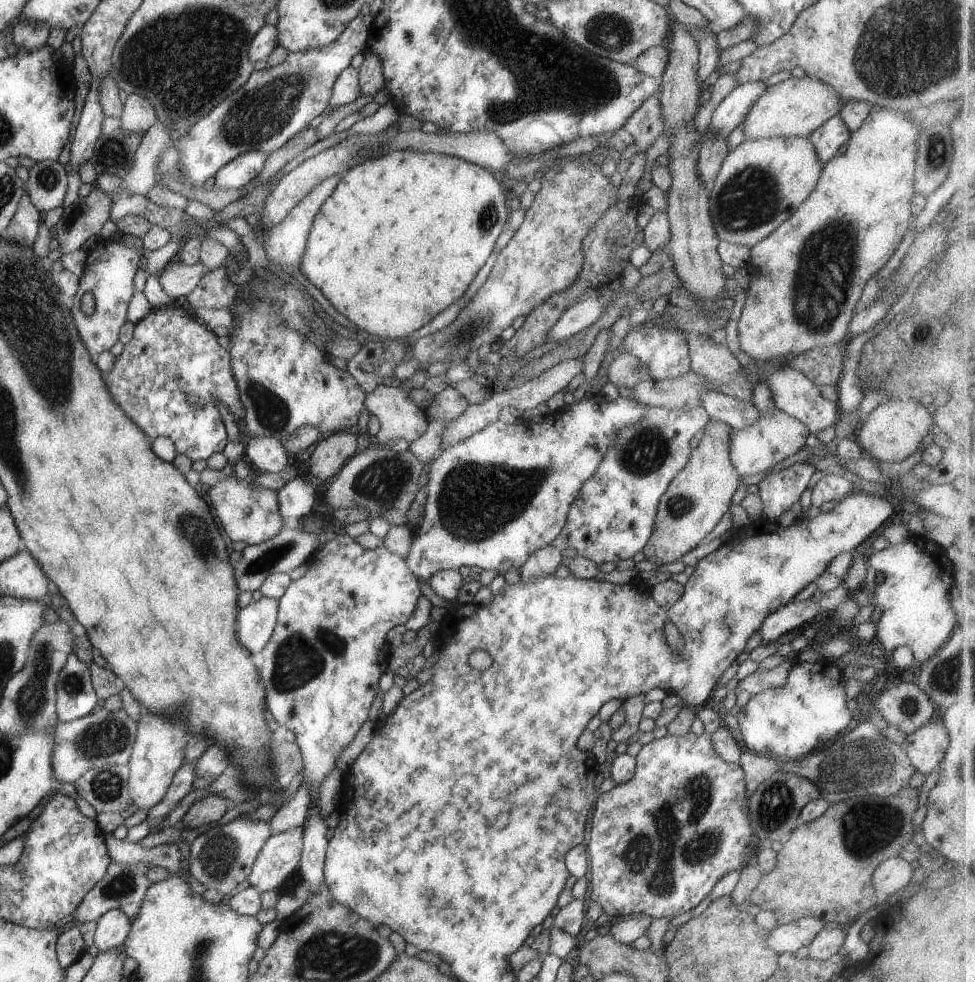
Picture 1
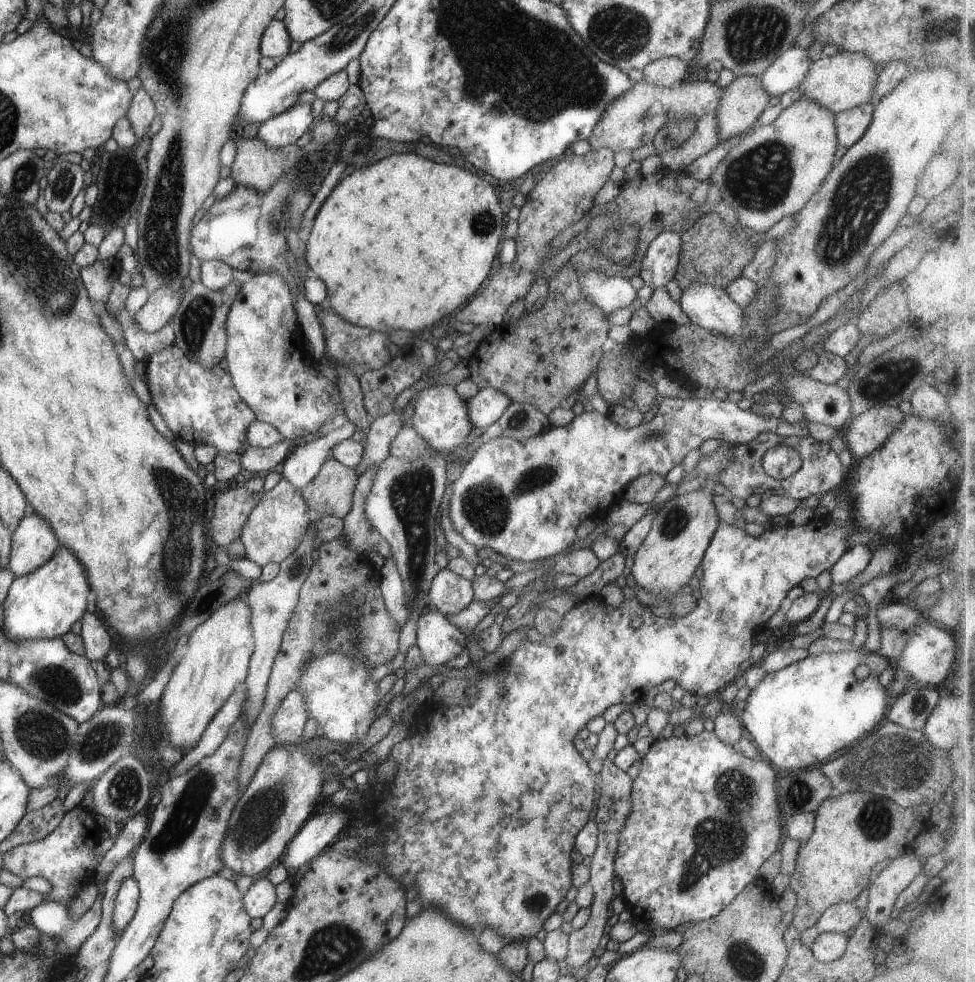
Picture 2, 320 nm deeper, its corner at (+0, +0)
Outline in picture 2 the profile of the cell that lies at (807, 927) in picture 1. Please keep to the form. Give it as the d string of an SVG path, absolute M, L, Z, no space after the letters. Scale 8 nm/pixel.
M856 900L844 901L827 908L818 919L816 927L819 933L837 932L851 937L864 918L866 916L860 912Z

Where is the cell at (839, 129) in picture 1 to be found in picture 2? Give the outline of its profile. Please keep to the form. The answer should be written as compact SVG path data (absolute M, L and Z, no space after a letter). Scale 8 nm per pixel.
M870 102L836 114L836 136L840 146L850 148L864 136L872 122L874 107L874 103Z

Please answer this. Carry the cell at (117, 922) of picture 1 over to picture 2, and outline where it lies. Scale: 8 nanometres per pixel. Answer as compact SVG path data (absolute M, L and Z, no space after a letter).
M129 876L118 889L113 912L113 921L118 933L122 932L133 920L140 894L139 882L133 876Z

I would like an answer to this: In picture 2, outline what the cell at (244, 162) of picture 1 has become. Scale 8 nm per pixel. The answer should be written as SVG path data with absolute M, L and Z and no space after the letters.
M294 103L288 110L278 116L264 121L258 129L257 136L271 147L294 145L305 132L310 132L313 122L312 104Z

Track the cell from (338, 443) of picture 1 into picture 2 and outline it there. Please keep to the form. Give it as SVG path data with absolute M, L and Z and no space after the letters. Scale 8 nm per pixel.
M329 458L310 484L301 488L306 504L318 516L343 519L353 505L358 478L356 469Z

